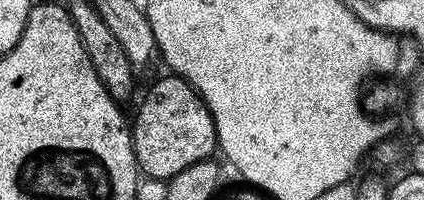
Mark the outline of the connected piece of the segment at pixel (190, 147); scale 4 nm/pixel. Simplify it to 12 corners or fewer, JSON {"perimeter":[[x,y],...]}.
{"perimeter":[[184,78],[151,83],[132,117],[138,168],[161,183],[218,149]]}

